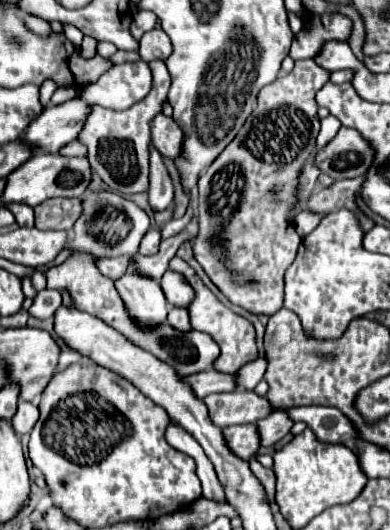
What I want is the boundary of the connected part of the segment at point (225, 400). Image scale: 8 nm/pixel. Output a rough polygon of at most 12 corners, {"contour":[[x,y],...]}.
{"contour":[[252,391],[204,397],[216,427],[256,423],[272,409]]}

